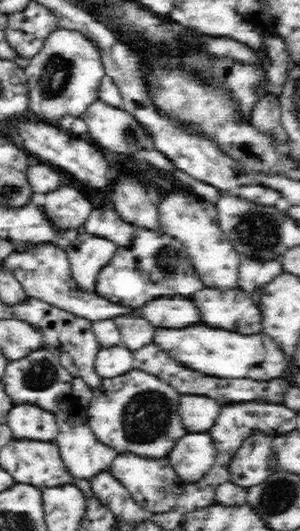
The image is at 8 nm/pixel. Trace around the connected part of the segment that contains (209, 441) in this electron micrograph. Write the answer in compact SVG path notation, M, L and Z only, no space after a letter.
M188 432L167 455L184 484L199 481L214 466L216 447L210 432Z

